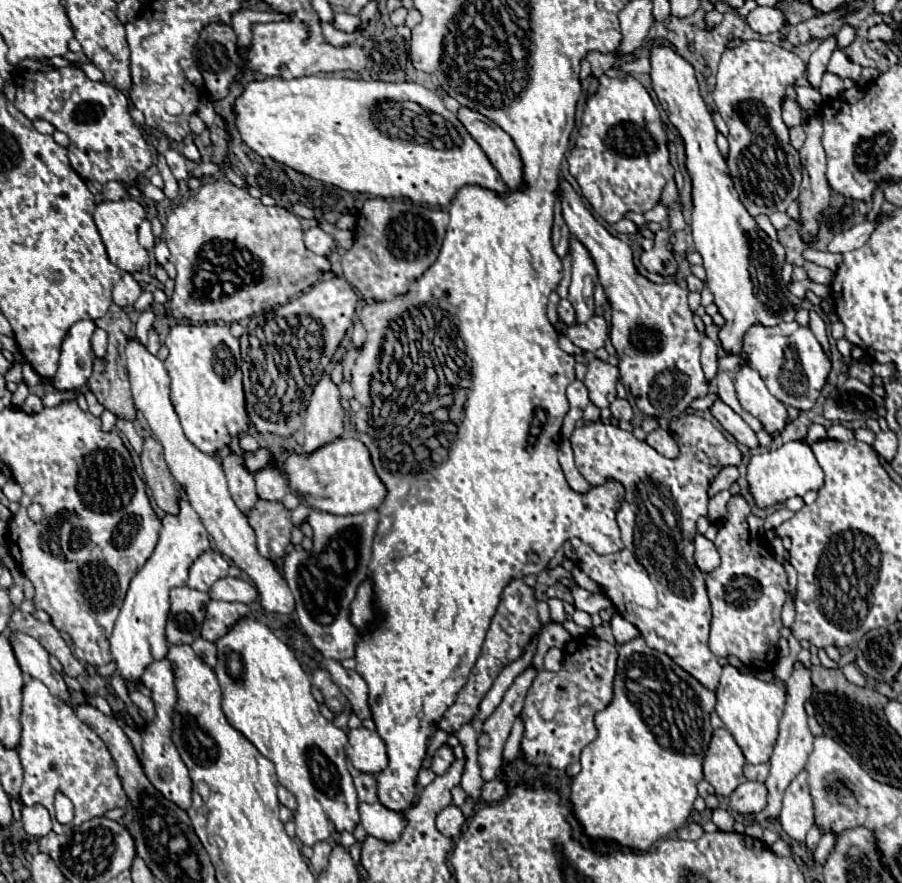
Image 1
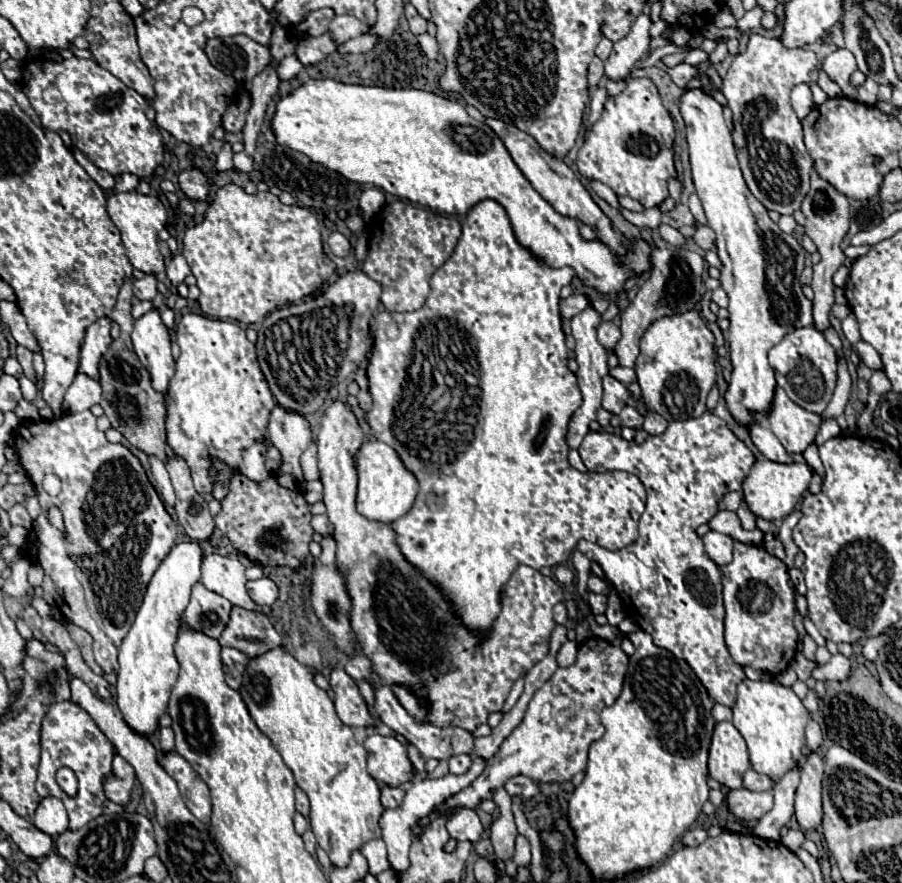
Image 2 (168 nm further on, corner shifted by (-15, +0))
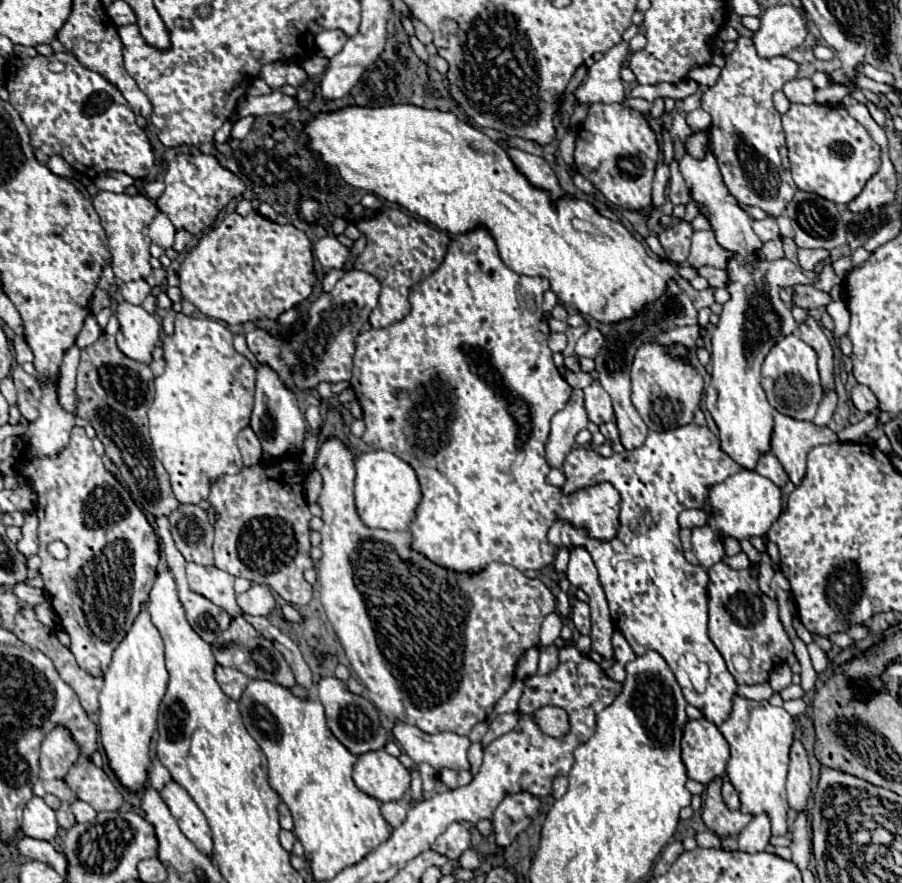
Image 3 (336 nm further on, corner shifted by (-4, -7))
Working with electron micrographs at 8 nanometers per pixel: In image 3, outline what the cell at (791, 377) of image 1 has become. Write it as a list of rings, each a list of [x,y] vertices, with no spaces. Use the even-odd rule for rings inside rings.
[[[796,334],[784,336],[766,356],[762,364],[762,388],[766,390],[768,402],[782,414],[796,420],[814,420],[818,404],[824,396],[818,374],[818,356],[816,352],[802,342]]]

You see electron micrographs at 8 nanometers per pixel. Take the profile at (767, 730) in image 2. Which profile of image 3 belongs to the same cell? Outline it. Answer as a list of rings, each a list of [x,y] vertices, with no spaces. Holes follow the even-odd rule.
[[[734,696],[732,712],[728,720],[720,726],[722,736],[730,744],[730,762],[728,776],[734,788],[740,792],[740,810],[748,814],[766,812],[772,820],[772,836],[784,836],[786,830],[786,776],[788,776],[788,756],[794,742],[796,724],[794,718],[778,706],[772,706],[768,700],[748,700],[744,696]]]

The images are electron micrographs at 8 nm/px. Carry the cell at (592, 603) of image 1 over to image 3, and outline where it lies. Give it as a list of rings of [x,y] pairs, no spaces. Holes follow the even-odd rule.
[[[578,600],[572,606],[572,620],[574,620],[574,624],[576,624],[580,634],[588,634],[590,632],[590,608],[588,608],[586,602]]]

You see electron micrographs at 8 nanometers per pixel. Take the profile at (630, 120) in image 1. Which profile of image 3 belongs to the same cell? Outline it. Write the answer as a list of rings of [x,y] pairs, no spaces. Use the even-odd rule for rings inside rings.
[[[592,104],[586,120],[582,122],[576,140],[576,170],[590,180],[600,192],[612,188],[618,204],[626,210],[640,210],[650,206],[650,192],[660,146],[656,132],[648,120],[634,108],[622,104]]]

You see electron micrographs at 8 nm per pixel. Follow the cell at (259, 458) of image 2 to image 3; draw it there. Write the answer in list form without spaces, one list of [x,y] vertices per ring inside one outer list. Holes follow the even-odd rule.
[[[244,428],[238,434],[238,448],[242,452],[242,460],[244,460],[244,468],[250,468],[252,464],[258,464],[262,460],[262,448],[260,448],[260,440],[256,438],[256,434],[252,432],[252,428]]]

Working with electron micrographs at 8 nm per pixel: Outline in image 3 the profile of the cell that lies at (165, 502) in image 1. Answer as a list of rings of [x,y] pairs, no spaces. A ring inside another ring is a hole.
[[[180,504],[176,512],[172,512],[170,526],[176,548],[188,562],[196,562],[202,566],[212,566],[212,540],[214,528],[206,516],[206,512],[194,504]]]

